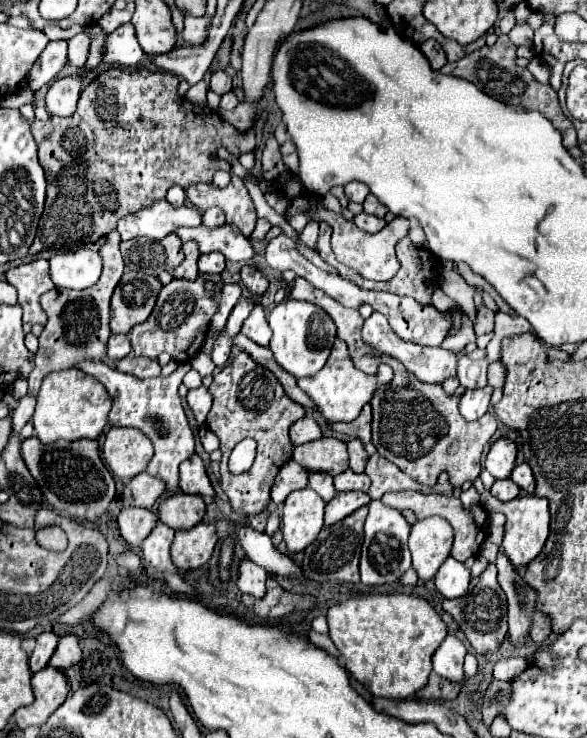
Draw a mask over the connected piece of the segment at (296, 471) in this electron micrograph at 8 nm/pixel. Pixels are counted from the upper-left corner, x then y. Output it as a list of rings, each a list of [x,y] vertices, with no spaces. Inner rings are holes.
[[[290,460],[288,464],[282,466],[282,470],[278,472],[274,484],[272,484],[272,500],[276,504],[284,502],[286,496],[294,490],[300,490],[300,488],[306,488],[308,486],[308,470],[302,468],[300,464],[296,464],[294,460]]]

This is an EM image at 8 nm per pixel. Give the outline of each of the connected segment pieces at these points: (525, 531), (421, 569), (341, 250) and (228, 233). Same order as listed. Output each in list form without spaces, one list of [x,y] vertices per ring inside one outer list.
[[[484,490],[482,502],[492,508],[494,512],[502,512],[506,516],[506,534],[502,540],[502,552],[508,556],[512,566],[518,570],[522,566],[528,566],[544,548],[546,538],[550,534],[550,512],[548,512],[548,500],[540,496],[518,496],[510,502],[498,502],[494,506],[494,496]]]
[[[426,518],[412,526],[408,540],[412,552],[412,568],[422,580],[436,576],[442,562],[450,556],[452,540],[452,526],[442,518]]]
[[[304,190],[302,196],[308,196],[308,202],[310,202],[308,216],[310,216],[310,220],[314,220],[314,222],[326,222],[326,224],[330,224],[334,228],[334,254],[336,254],[338,262],[346,264],[348,268],[356,270],[358,274],[362,274],[368,280],[390,280],[398,272],[400,264],[396,260],[394,246],[396,246],[396,242],[402,236],[408,236],[408,220],[406,218],[396,216],[380,232],[368,234],[364,230],[358,230],[356,224],[350,222],[350,220],[346,220],[342,214],[326,210],[326,206],[322,204],[320,196],[314,196],[314,194],[310,196],[310,194],[306,194],[306,190]]]
[[[204,224],[196,227],[180,227],[176,234],[182,242],[194,240],[202,254],[222,252],[226,260],[232,262],[246,262],[254,256],[250,240],[244,238],[238,226],[234,224],[224,224],[220,228],[208,228]]]

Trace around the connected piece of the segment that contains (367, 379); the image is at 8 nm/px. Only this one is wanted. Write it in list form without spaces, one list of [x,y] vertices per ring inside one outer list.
[[[336,340],[326,366],[310,378],[300,378],[298,386],[316,402],[316,406],[320,408],[320,414],[326,420],[350,422],[360,414],[362,406],[370,402],[374,388],[378,388],[378,384],[388,384],[390,380],[392,380],[392,368],[387,364],[379,365],[376,376],[368,376],[368,374],[360,372],[358,368],[354,368],[354,364],[346,352],[346,344],[342,344],[342,340]]]

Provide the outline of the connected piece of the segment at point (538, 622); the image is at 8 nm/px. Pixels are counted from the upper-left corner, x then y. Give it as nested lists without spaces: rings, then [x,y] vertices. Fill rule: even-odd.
[[[534,612],[532,616],[532,626],[530,626],[530,638],[536,644],[542,644],[548,636],[550,636],[550,622],[546,620],[546,616],[542,616],[540,612]]]

